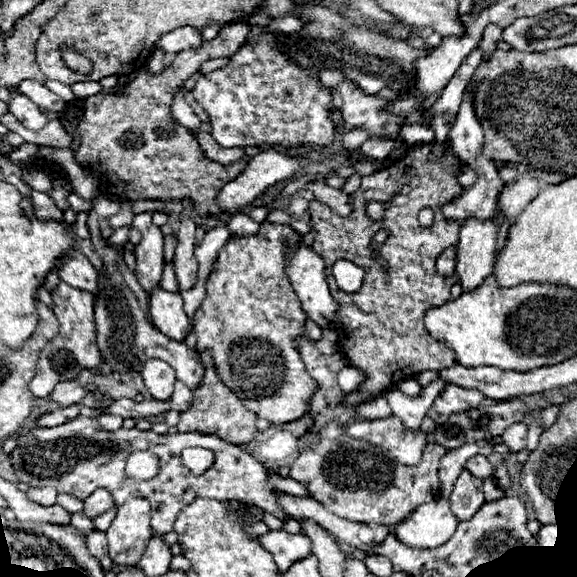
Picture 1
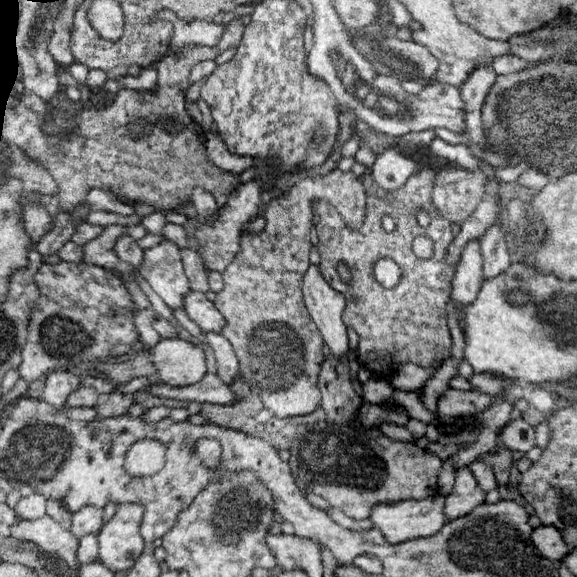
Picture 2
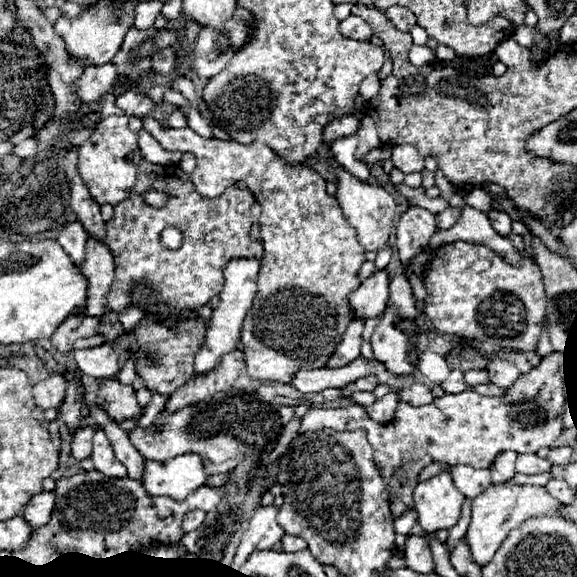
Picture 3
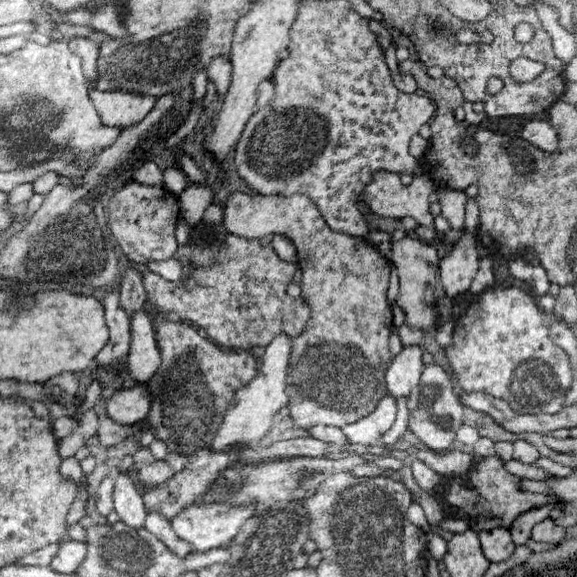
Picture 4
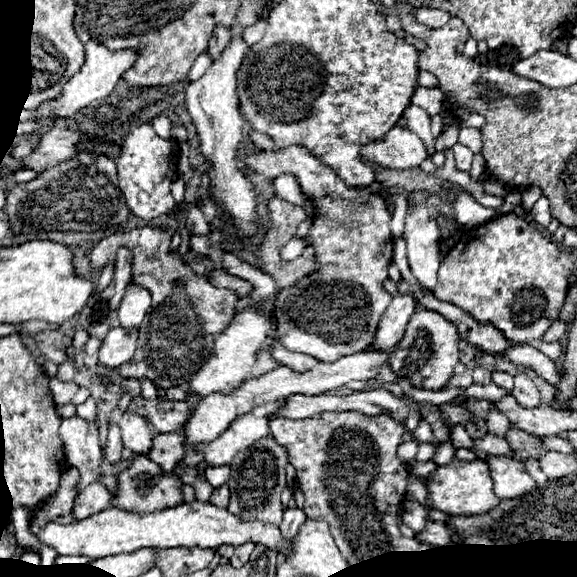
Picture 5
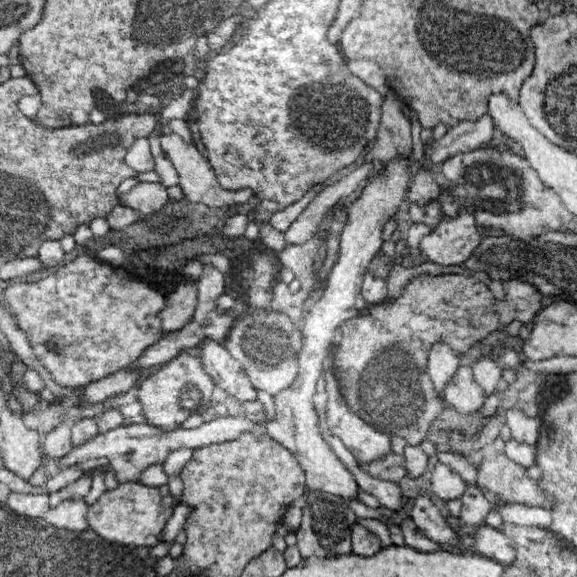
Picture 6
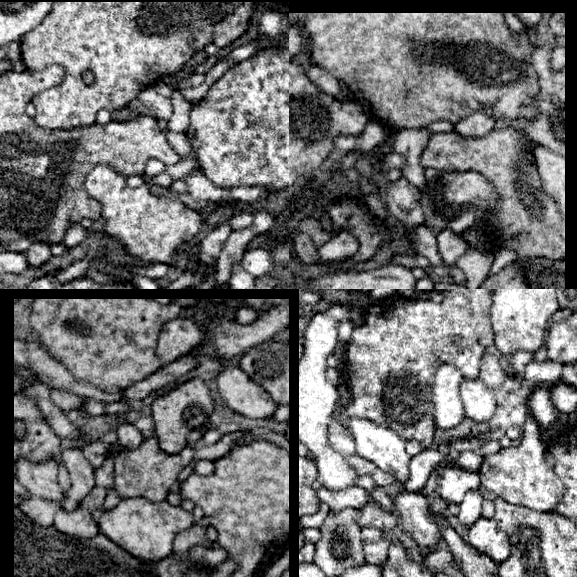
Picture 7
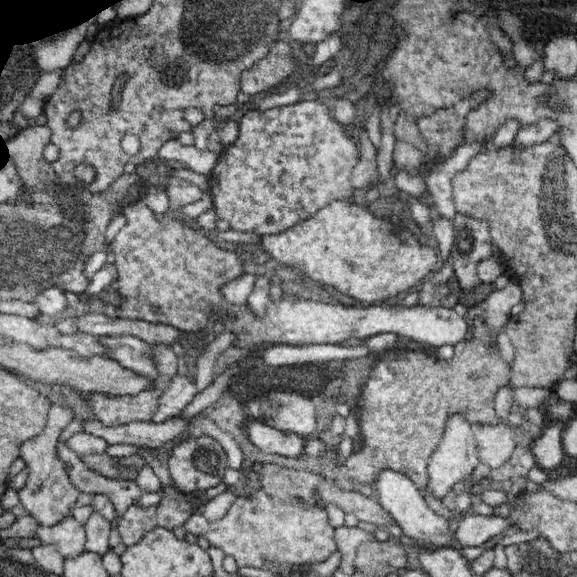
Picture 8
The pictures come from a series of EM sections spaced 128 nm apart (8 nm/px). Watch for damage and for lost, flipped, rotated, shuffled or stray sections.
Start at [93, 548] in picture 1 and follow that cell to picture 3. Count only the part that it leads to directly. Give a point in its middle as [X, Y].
[462, 559]

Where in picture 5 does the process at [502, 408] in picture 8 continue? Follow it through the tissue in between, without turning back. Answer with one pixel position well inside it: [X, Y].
[91, 350]

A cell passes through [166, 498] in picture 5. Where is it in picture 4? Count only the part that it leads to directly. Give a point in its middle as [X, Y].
[121, 557]

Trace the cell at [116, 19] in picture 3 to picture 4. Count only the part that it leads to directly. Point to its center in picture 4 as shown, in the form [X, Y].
[118, 108]

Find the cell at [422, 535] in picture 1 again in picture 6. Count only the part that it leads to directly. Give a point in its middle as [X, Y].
[295, 427]

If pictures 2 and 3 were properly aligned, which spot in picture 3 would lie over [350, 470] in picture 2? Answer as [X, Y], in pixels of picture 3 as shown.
[210, 432]

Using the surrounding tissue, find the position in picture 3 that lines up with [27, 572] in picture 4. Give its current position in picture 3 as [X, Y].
[15, 524]

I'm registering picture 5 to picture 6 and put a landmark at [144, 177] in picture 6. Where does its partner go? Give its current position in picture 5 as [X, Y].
[462, 134]

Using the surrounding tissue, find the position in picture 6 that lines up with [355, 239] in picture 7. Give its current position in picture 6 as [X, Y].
[372, 228]

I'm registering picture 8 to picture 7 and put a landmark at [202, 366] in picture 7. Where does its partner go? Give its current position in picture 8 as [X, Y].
[217, 405]

